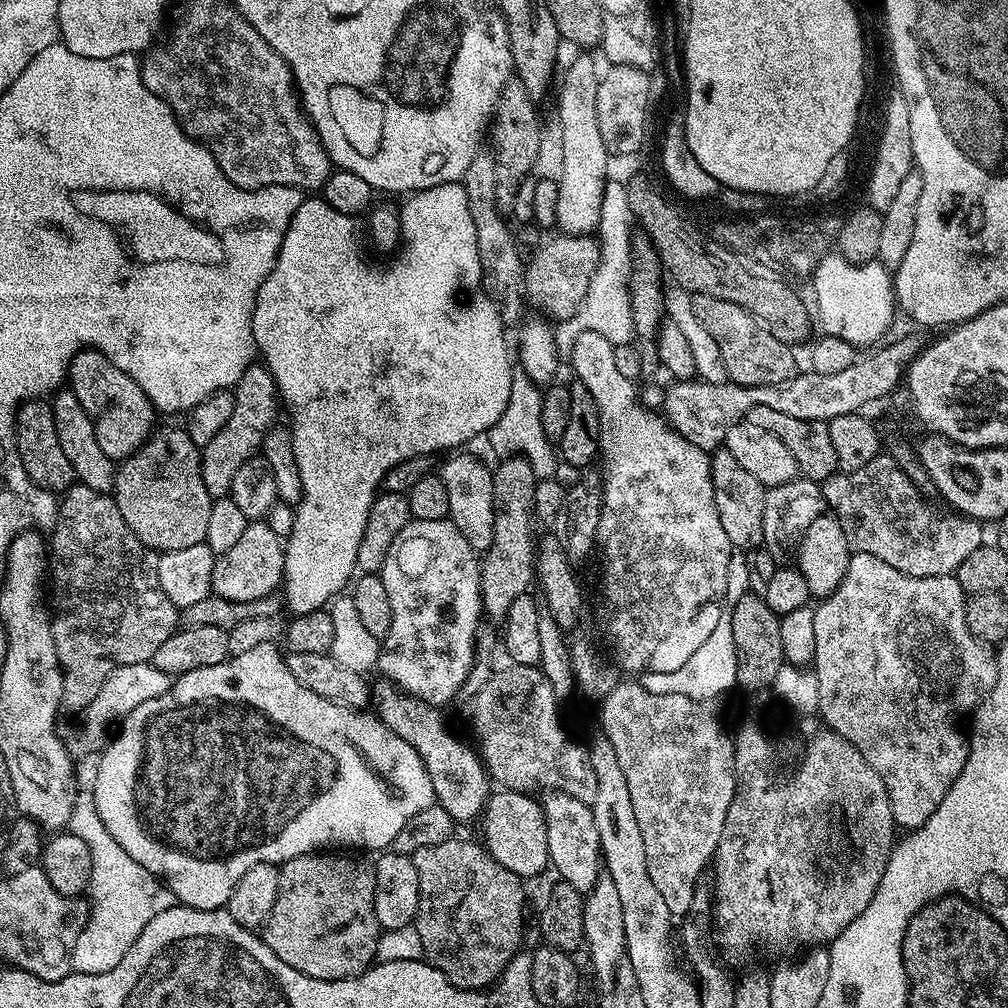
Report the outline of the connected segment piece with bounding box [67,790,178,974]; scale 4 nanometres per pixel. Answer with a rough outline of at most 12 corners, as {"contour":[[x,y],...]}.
{"contour":[[77,791],[67,831],[90,846],[90,911],[72,971],[122,962],[175,894],[134,862]]}

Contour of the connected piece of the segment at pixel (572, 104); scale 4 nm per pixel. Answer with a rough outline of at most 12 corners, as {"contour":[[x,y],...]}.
{"contour":[[576,54],[560,80],[559,231],[599,226],[610,153],[602,75]]}

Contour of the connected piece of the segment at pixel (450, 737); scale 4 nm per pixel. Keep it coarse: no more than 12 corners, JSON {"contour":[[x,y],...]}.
{"contour":[[389,680],[375,715],[422,758],[435,803],[475,821],[490,795],[483,763],[439,707]]}

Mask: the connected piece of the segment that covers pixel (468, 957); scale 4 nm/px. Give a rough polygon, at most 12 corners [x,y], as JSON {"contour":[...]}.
{"contour":[[479,843],[412,855],[423,959],[487,990],[521,951],[521,877]]}

